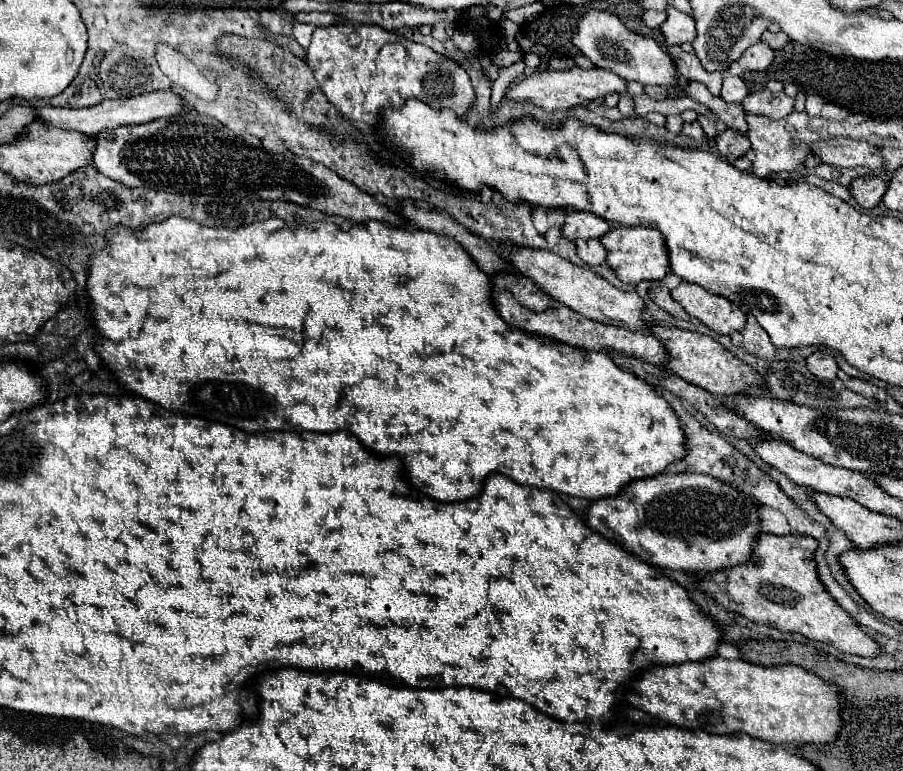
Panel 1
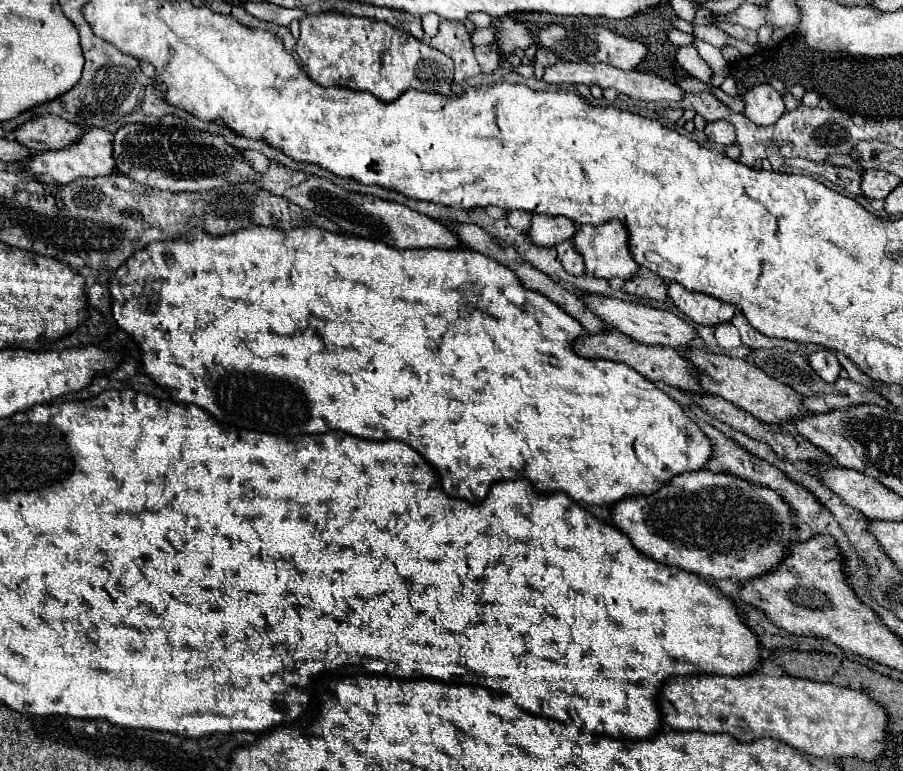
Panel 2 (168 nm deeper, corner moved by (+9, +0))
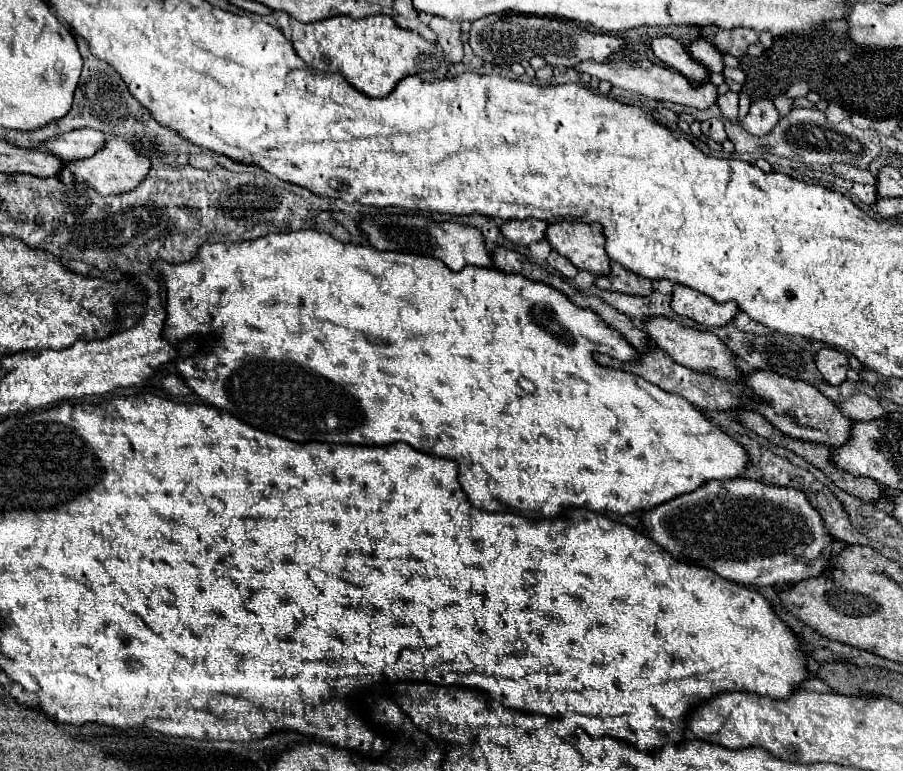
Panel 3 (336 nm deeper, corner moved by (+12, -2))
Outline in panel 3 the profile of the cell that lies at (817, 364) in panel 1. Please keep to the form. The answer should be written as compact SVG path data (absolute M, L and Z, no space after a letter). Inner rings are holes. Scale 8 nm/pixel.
M822 348L816 354L816 366L822 372L822 376L826 378L826 382L830 382L832 386L838 386L846 380L846 372L848 372L848 358L844 352L838 352L834 348Z

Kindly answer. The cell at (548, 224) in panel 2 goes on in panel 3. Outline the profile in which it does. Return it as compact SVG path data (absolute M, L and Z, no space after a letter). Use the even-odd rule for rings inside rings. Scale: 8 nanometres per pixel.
M506 220L500 224L502 234L510 242L524 244L524 246L530 246L532 242L546 240L546 228L548 228L548 222L538 222L538 220L526 220L526 222Z

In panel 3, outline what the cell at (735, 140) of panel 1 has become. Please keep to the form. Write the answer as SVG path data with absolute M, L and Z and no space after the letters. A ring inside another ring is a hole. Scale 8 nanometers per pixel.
M710 118L706 122L702 122L702 134L716 140L716 142L724 142L728 136L726 136L726 130L724 130L724 124L720 118Z

